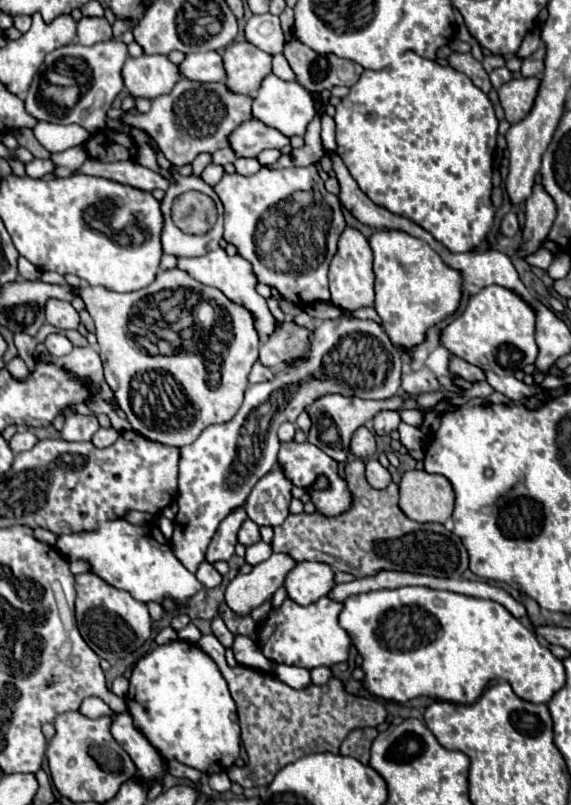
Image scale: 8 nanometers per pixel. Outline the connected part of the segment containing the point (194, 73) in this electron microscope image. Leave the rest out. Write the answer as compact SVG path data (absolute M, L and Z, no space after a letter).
M216 51L206 53L188 53L178 65L180 75L190 81L222 81L226 77L222 69L222 57Z

